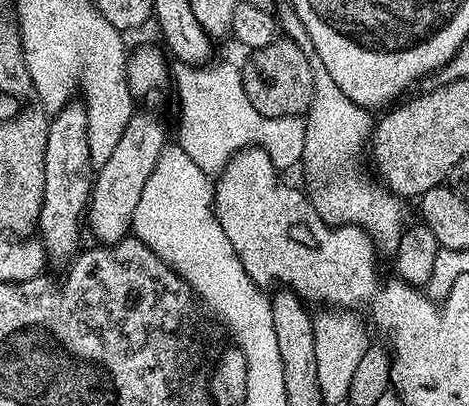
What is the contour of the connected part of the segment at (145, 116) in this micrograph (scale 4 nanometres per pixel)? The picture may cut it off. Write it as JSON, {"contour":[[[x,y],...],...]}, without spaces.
{"contour":[[[134,111],[111,158],[107,158],[107,162],[103,162],[103,166],[95,172],[87,209],[87,228],[93,231],[98,245],[117,244],[130,235],[135,206],[139,206],[139,194],[143,194],[143,186],[147,186],[147,178],[151,170],[155,170],[166,146],[164,122],[153,112]]]}

